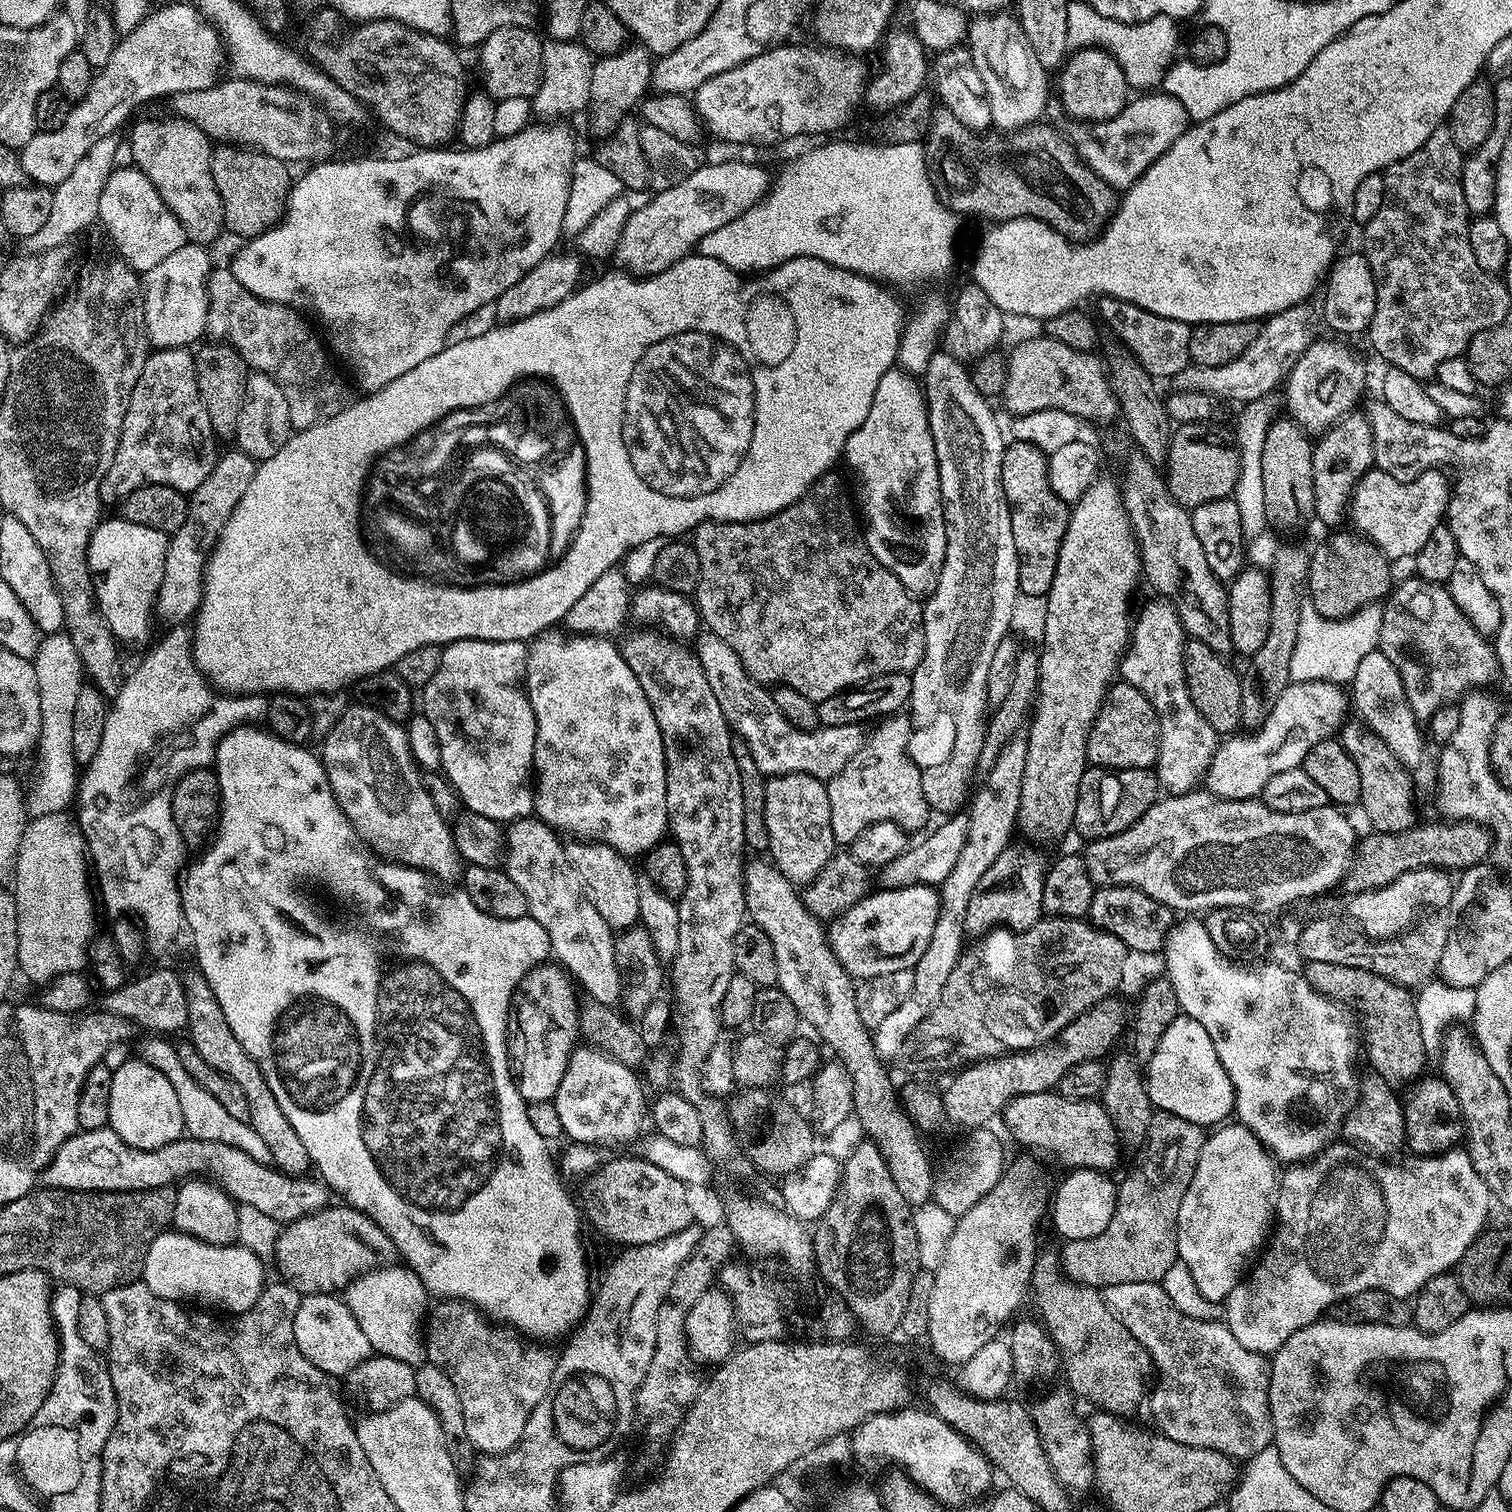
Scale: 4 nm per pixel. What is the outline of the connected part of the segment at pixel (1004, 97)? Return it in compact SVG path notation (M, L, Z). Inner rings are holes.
M1001 10L995 14L977 15L969 25L966 44L974 58L974 66L978 66L978 74L982 74L982 86L990 102L993 125L1012 134L1043 117L1040 115L1048 104L1050 72L1042 66L1042 62L1038 62L1038 58L1034 58L1034 50L1019 19L1006 13Z

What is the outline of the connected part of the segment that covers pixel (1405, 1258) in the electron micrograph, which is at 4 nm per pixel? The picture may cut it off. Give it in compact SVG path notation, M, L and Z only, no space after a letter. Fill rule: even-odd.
M1328 1146L1311 1159L1293 1163L1291 1166L1285 1167L1288 1168L1285 1172L1283 1169L1279 1173L1274 1231L1271 1233L1262 1255L1255 1261L1250 1274L1245 1275L1244 1279L1234 1286L1234 1290L1228 1295L1226 1301L1228 1329L1232 1331L1234 1338L1238 1338L1238 1342L1242 1342L1242 1346L1246 1346L1248 1350L1265 1354L1276 1352L1282 1346L1282 1342L1286 1342L1286 1338L1290 1338L1290 1334L1294 1334L1294 1330L1302 1330L1302 1326L1315 1324L1339 1300L1345 1300L1354 1294L1362 1294L1366 1290L1386 1290L1386 1294L1405 1298L1415 1297L1416 1293L1420 1291L1420 1287L1426 1282L1430 1282L1430 1278L1443 1272L1452 1272L1459 1265L1460 1260L1466 1254L1466 1250L1474 1243L1477 1236L1485 1231L1486 1225L1489 1223L1489 1221L1487 1222L1488 1211L1491 1210L1492 1204L1494 1208L1492 1191L1486 1186L1486 1182L1482 1182L1482 1174L1478 1174L1478 1170L1474 1170L1474 1162L1470 1162L1467 1151L1463 1147L1456 1146L1436 1156L1408 1158L1412 1160L1406 1161L1400 1168L1400 1176L1404 1179L1405 1186L1412 1188L1405 1194L1404 1204L1388 1204L1383 1190L1380 1189L1379 1182L1362 1165L1355 1164L1342 1149L1334 1147Z

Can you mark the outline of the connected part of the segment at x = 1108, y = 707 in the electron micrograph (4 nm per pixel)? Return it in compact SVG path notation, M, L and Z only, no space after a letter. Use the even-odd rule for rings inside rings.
M1116 682L1109 687L1103 704L1088 730L1088 762L1098 768L1147 768L1156 762L1160 727L1150 702L1134 686Z

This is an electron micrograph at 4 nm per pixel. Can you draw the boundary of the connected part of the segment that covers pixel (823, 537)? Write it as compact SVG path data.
M833 470L819 476L806 490L806 494L802 494L802 498L772 516L766 516L762 520L703 520L690 536L690 543L696 547L700 567L700 581L694 593L694 603L703 627L718 634L718 638L722 638L722 642L726 642L726 646L730 646L730 650L738 654L742 666L757 684L798 690L798 694L817 702L854 688L857 684L863 684L875 676L891 672L910 674L918 666L918 662L922 662L924 653L924 610L921 601L906 586L902 586L899 578L886 570L886 566L882 566L878 558L874 558L861 529L856 529L858 516L854 511L853 501L852 504L848 501L844 480L838 473L839 471Z

